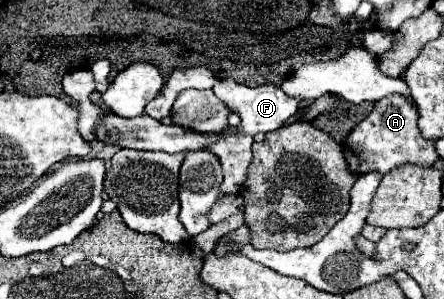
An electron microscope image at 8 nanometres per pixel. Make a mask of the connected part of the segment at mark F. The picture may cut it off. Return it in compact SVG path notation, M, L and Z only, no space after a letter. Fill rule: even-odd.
M221 79L213 85L213 93L226 102L229 108L237 108L241 115L241 125L239 127L227 127L223 133L243 133L243 135L251 135L255 137L257 133L269 133L269 131L277 131L279 127L283 127L299 109L299 101L285 95L281 87L275 85L261 85L261 87L247 87L243 83L237 83L235 79Z

